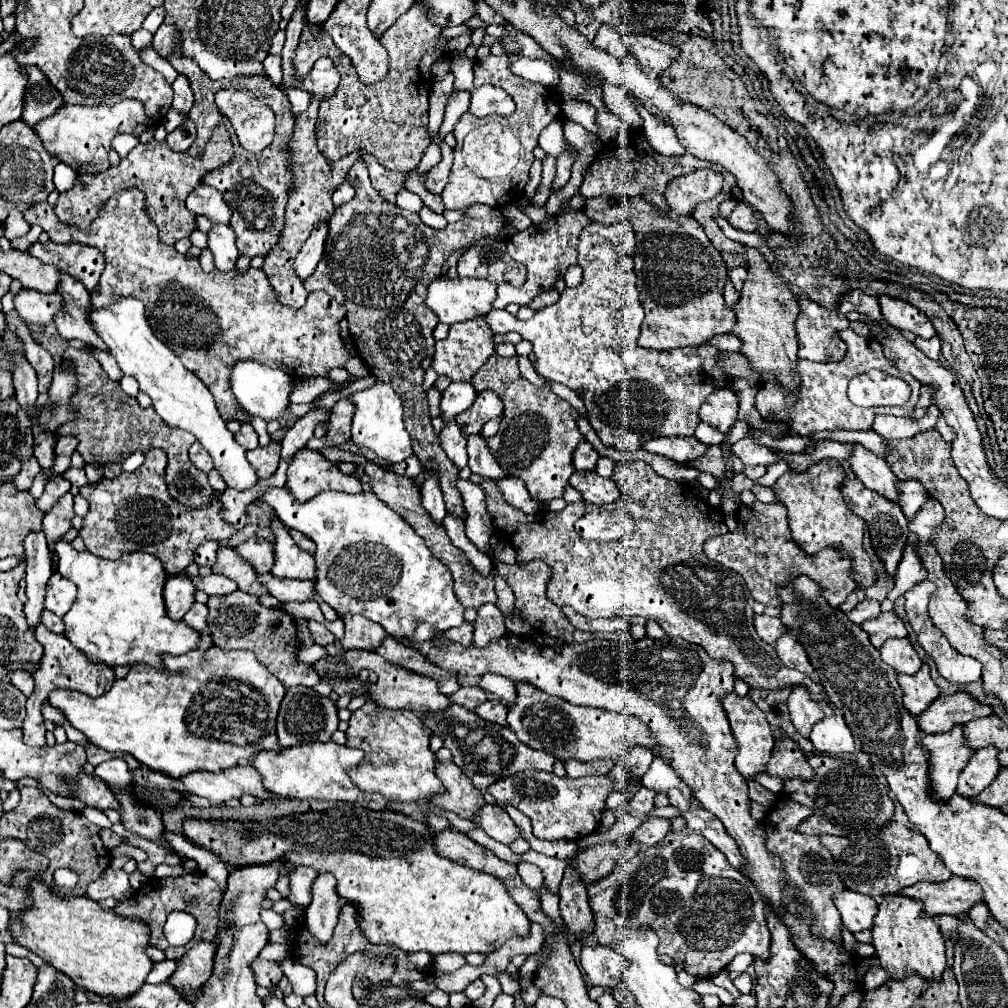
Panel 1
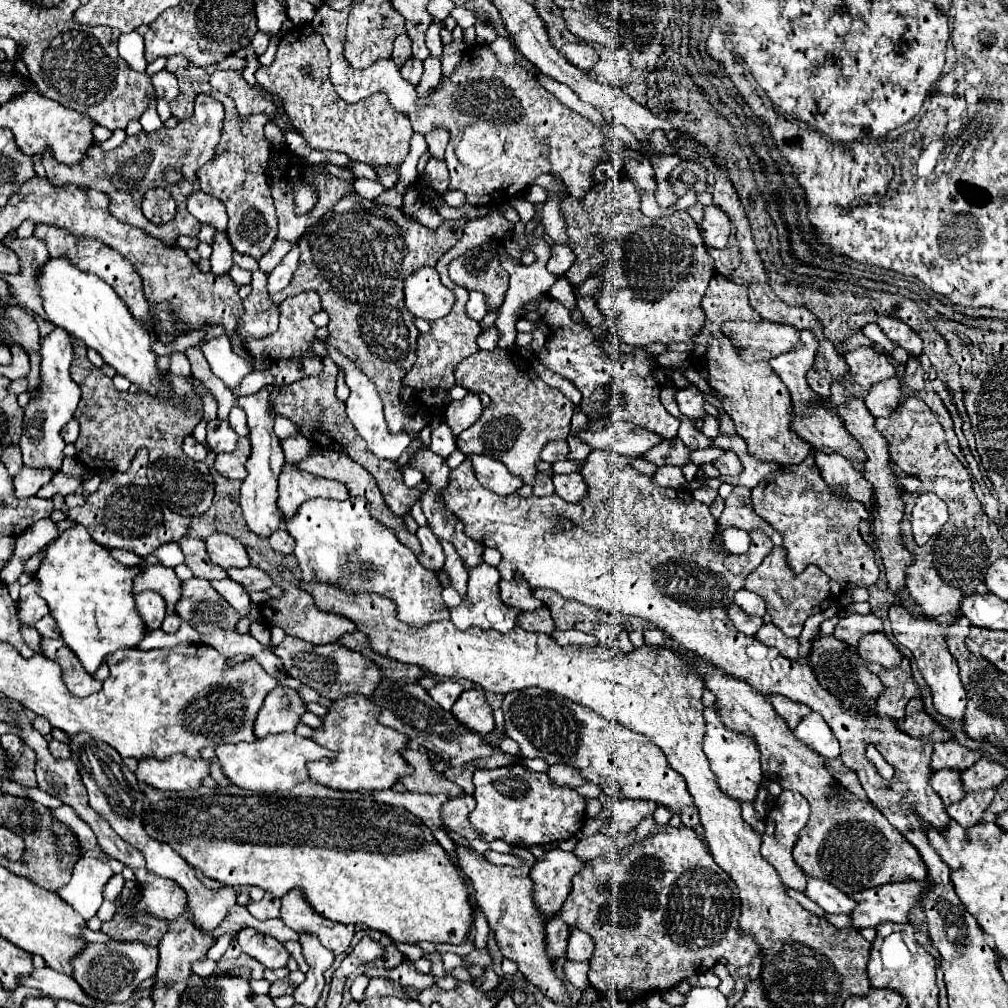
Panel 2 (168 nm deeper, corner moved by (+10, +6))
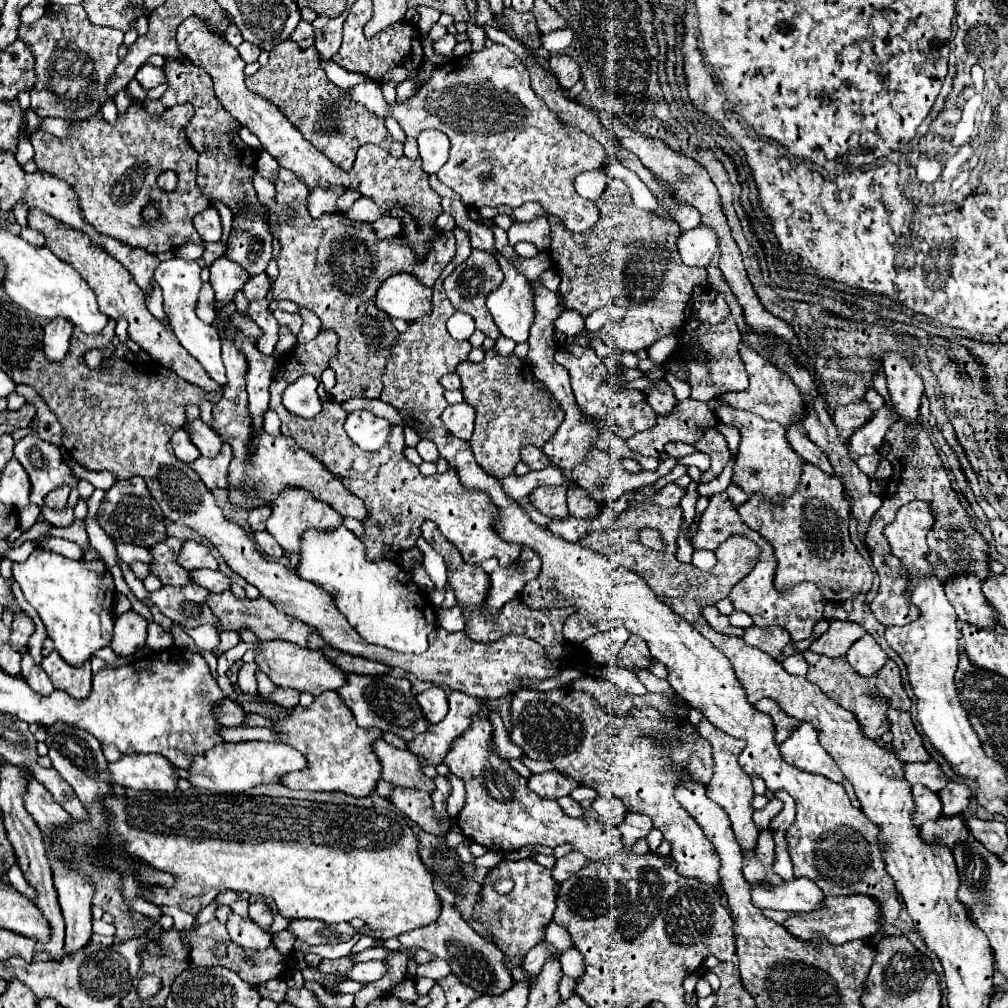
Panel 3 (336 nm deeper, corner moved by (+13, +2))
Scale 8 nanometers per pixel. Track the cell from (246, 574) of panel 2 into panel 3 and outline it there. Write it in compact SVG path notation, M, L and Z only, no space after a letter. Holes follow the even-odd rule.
M195 569L191 571L191 583L207 589L207 591L223 591L229 589L229 579L221 571L209 571L209 569Z

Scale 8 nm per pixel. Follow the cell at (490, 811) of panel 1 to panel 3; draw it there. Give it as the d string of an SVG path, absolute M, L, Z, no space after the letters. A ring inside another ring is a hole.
M395 787L391 791L389 801L411 821L415 821L423 831L433 833L437 837L443 835L447 829L445 823L439 823L433 815L433 801L427 791L419 789L407 789L407 787Z

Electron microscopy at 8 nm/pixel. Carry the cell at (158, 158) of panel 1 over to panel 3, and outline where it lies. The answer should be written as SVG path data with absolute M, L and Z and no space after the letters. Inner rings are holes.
M131 103L123 115L117 115L115 123L107 123L101 113L95 113L87 119L73 121L71 133L67 137L55 137L43 131L31 133L31 145L35 149L35 163L39 171L47 171L57 179L67 181L77 193L83 219L95 227L101 235L109 235L129 247L139 247L149 253L161 253L177 249L183 243L201 243L197 229L193 227L193 217L209 207L209 199L197 187L197 157L199 153L185 143L185 127L193 117L191 105L175 105L165 109L159 119L153 119L143 105ZM165 171L177 173L177 187L171 193L165 193L157 185L157 177ZM145 205L155 205L159 209L159 219L147 223L143 219Z

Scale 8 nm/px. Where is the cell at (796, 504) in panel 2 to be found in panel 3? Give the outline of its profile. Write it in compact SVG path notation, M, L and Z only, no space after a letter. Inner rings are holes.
M811 463L803 465L801 481L783 505L767 505L761 497L749 497L737 513L741 521L765 537L777 559L775 589L787 591L803 581L817 585L825 601L843 603L853 595L867 593L873 583L871 565L859 555L849 539L849 503L843 497L843 483Z

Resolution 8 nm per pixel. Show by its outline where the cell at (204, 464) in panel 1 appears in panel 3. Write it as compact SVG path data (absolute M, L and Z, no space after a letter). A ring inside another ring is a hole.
M177 429L171 437L171 445L173 445L173 451L177 455L179 461L185 461L185 463L191 463L199 457L199 451L195 449L195 445L191 445L191 439L187 437L185 429Z

